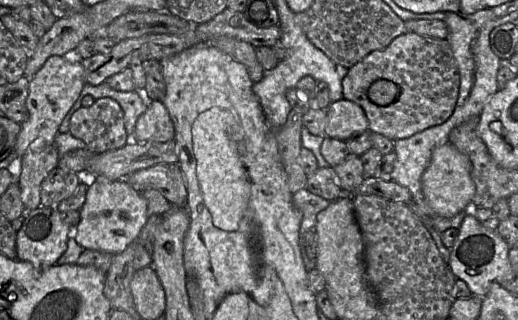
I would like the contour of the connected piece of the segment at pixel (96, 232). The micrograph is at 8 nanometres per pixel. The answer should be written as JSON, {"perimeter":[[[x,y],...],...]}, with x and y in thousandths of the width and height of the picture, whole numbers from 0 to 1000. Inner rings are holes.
{"perimeter":[[[181,553],[162,572],[170,578],[166,628],[154,653],[154,694],[147,713],[137,713],[135,741],[145,744],[160,778],[216,797],[236,791],[264,750],[284,694],[282,622],[243,563]]]}

